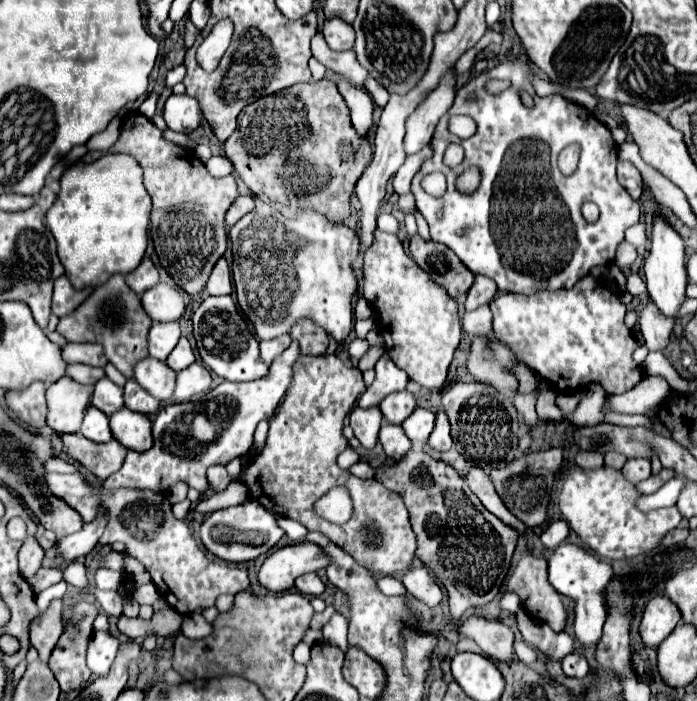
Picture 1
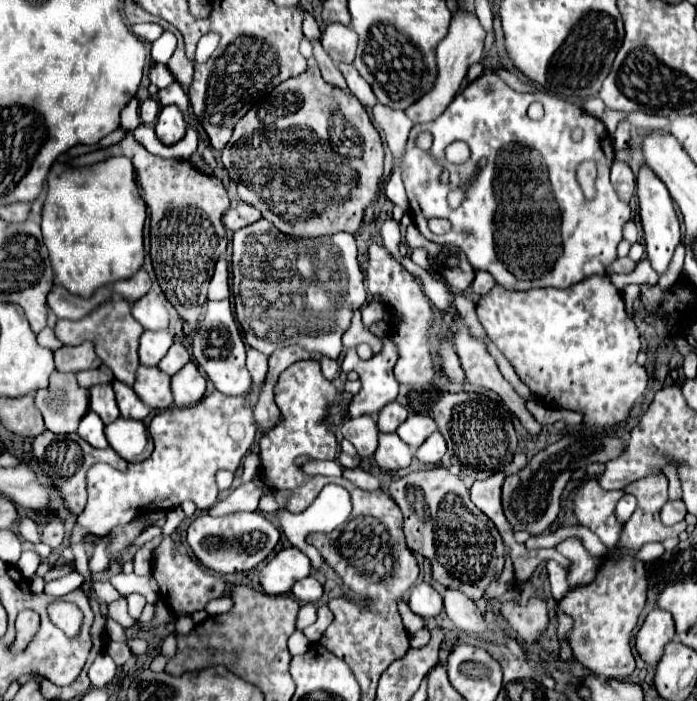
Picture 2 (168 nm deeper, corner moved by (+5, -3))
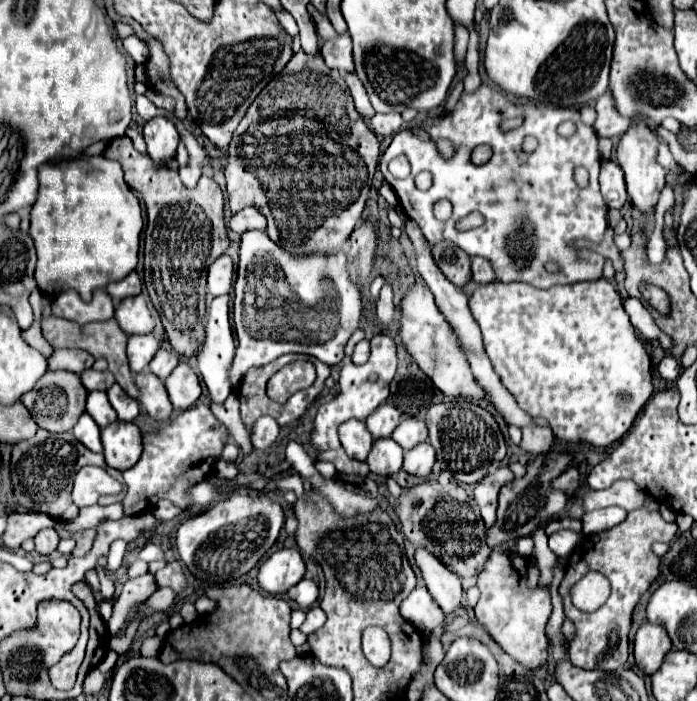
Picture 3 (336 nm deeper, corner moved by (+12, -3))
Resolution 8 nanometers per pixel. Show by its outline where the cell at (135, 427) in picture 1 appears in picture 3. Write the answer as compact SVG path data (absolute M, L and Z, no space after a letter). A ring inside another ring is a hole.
M116 421L102 429L102 445L108 467L126 471L142 455L142 433L134 423Z

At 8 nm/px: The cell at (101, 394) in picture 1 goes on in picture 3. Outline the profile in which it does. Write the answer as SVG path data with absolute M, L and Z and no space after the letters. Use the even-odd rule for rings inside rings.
M92 391L88 395L88 403L86 403L86 411L92 415L92 419L98 423L100 429L104 429L106 425L114 423L118 419L116 411L112 409L106 393L102 391Z

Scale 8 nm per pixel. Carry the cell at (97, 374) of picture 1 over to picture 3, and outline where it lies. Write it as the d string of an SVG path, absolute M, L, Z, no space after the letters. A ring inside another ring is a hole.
M86 369L80 373L80 379L84 383L84 387L88 391L108 391L108 387L114 385L114 375L110 371L94 371L94 369Z

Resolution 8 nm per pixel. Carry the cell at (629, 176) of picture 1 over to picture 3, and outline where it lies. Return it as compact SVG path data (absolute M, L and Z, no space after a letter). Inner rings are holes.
M612 159L602 161L602 171L600 171L600 187L602 195L608 207L622 209L622 205L628 201L626 193L626 183L624 183L624 173L620 165Z

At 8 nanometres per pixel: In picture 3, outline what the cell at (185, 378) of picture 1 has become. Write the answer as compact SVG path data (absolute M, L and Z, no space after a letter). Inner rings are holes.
M184 361L178 363L178 367L166 379L166 391L170 395L174 409L178 409L178 411L190 409L198 401L198 397L202 395L198 375Z

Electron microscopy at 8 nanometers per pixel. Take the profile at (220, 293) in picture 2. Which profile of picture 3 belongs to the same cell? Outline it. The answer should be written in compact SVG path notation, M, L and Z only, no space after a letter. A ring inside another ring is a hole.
M228 255L218 257L208 269L208 293L224 295L230 293L234 283L234 261Z

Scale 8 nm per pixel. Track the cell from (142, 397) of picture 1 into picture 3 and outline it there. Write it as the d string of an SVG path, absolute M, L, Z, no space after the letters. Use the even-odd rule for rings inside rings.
M114 383L106 393L108 393L108 399L110 399L112 407L116 409L120 421L132 421L132 419L138 417L138 413L140 413L138 403L136 403L132 397L128 397L128 395L122 391L120 385Z

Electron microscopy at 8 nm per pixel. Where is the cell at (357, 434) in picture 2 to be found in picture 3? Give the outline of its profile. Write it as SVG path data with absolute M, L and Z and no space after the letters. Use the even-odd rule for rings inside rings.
M352 419L352 421L346 421L340 425L340 443L342 443L344 451L348 453L348 457L366 461L366 457L372 449L372 435L366 429L364 421Z

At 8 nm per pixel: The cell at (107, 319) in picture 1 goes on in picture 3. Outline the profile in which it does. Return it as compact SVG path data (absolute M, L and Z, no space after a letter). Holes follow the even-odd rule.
M42 317L40 319L40 327L42 327L42 335L46 337L46 341L54 347L54 349L62 349L62 347L70 347L70 349L82 349L82 351L88 351L90 355L94 355L96 359L98 357L104 357L108 361L108 371L112 371L116 375L116 383L132 397L138 401L140 397L140 391L134 383L134 377L130 373L130 367L128 367L128 359L126 359L126 341L128 341L128 335L118 327L116 319L108 319L108 321L102 321L102 323L88 323L88 325L76 325L72 321L66 321L62 317Z

